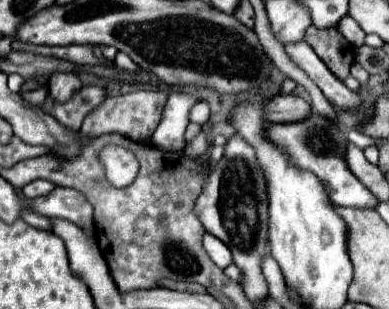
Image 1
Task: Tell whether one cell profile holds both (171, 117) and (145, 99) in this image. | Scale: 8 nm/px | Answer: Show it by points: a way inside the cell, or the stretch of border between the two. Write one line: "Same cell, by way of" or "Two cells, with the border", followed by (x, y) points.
Two cells, with the border (150, 142), (152, 136), (154, 135), (154, 132), (156, 131), (156, 128), (158, 127), (158, 124), (160, 123), (162, 112), (168, 99), (168, 94)

